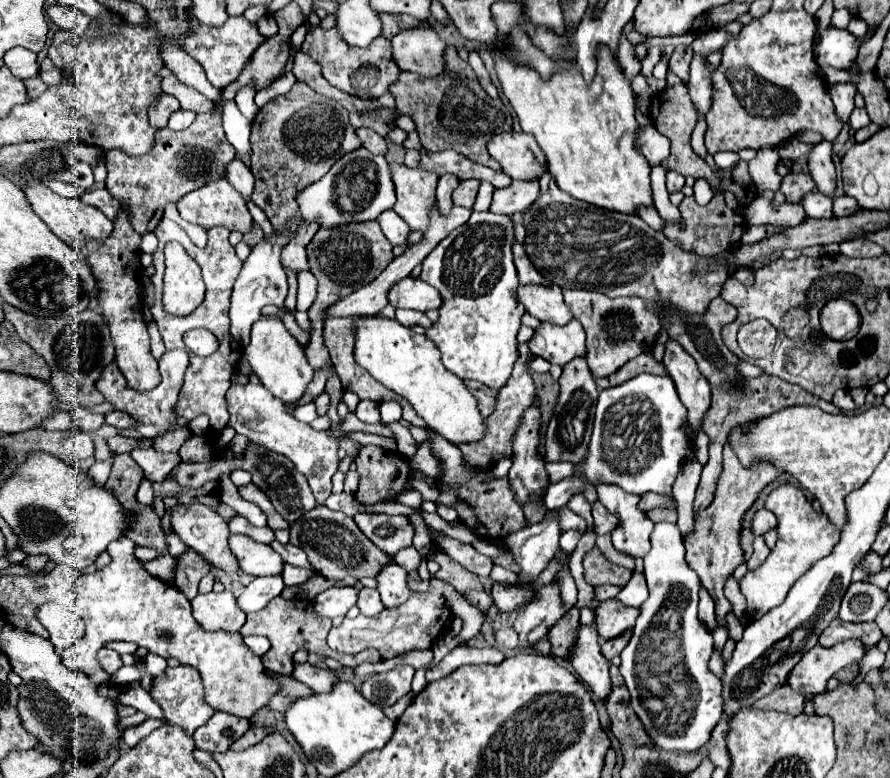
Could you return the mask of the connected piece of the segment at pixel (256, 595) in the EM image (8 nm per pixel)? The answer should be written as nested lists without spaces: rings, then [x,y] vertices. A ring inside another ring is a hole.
[[[265,576],[265,578],[255,578],[245,590],[237,596],[237,604],[243,612],[257,612],[269,604],[275,596],[281,594],[285,588],[281,576]]]

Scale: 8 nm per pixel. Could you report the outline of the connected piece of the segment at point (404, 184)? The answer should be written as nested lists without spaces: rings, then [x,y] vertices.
[[[391,164],[391,174],[397,190],[395,212],[419,232],[427,230],[429,212],[435,206],[435,188],[439,176],[427,170],[411,170],[403,164]]]

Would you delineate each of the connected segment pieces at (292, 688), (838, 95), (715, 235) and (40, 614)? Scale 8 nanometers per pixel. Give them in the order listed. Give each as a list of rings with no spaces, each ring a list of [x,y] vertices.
[[[273,676],[281,682],[281,690],[271,698],[269,702],[269,708],[271,710],[279,710],[279,712],[285,712],[295,700],[303,698],[303,696],[311,696],[311,688],[307,688],[305,684],[297,682],[295,678],[291,676]]]
[[[833,84],[829,94],[831,94],[831,100],[835,104],[835,112],[841,116],[841,122],[843,126],[849,124],[849,116],[853,112],[853,96],[855,96],[855,84]]]
[[[715,194],[713,200],[707,206],[699,206],[695,198],[683,198],[679,204],[681,220],[679,222],[665,222],[663,234],[667,238],[677,238],[683,250],[691,250],[699,256],[719,256],[725,254],[729,246],[735,246],[741,240],[741,234],[745,230],[745,218],[739,212],[733,212],[725,206],[723,194]]]
[[[43,604],[37,610],[37,618],[49,630],[49,640],[55,646],[57,654],[61,654],[83,638],[83,620],[77,618],[73,612],[61,608],[59,604]]]

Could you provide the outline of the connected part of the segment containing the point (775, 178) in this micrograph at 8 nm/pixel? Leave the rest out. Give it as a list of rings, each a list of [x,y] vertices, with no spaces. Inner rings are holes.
[[[765,148],[759,150],[759,154],[749,162],[749,174],[755,180],[759,190],[779,190],[781,176],[777,172],[779,164],[779,148]]]

